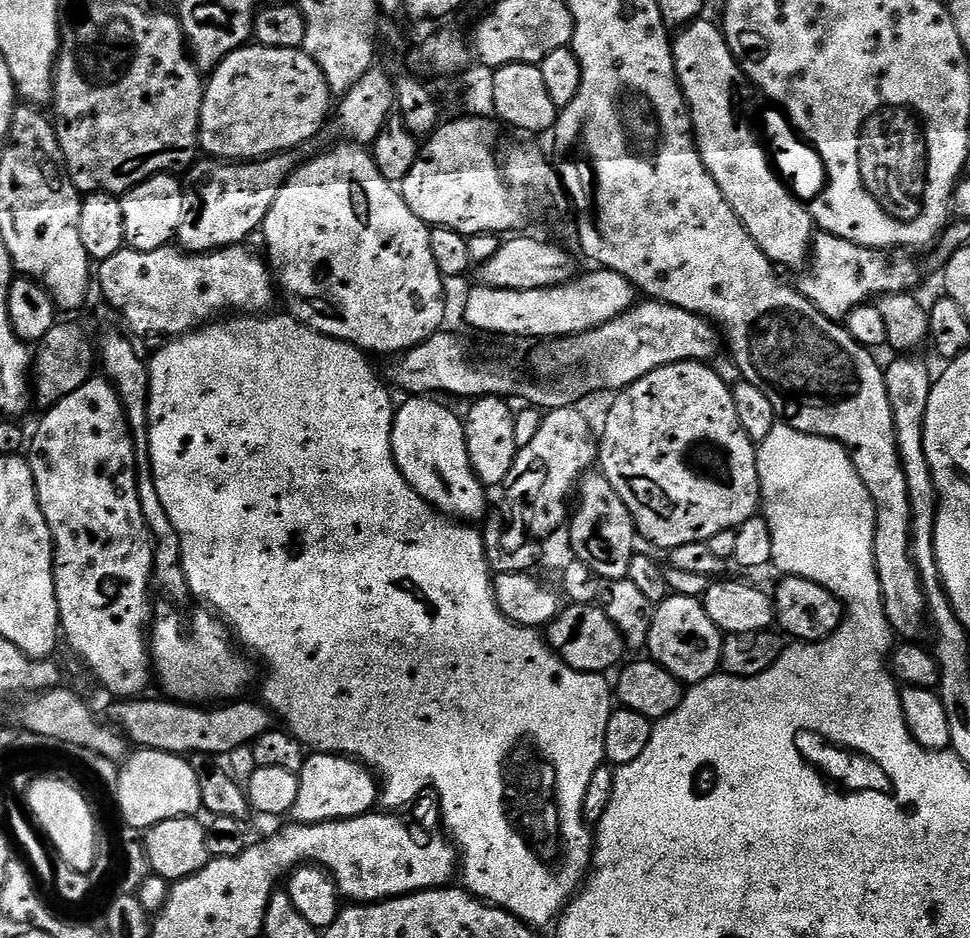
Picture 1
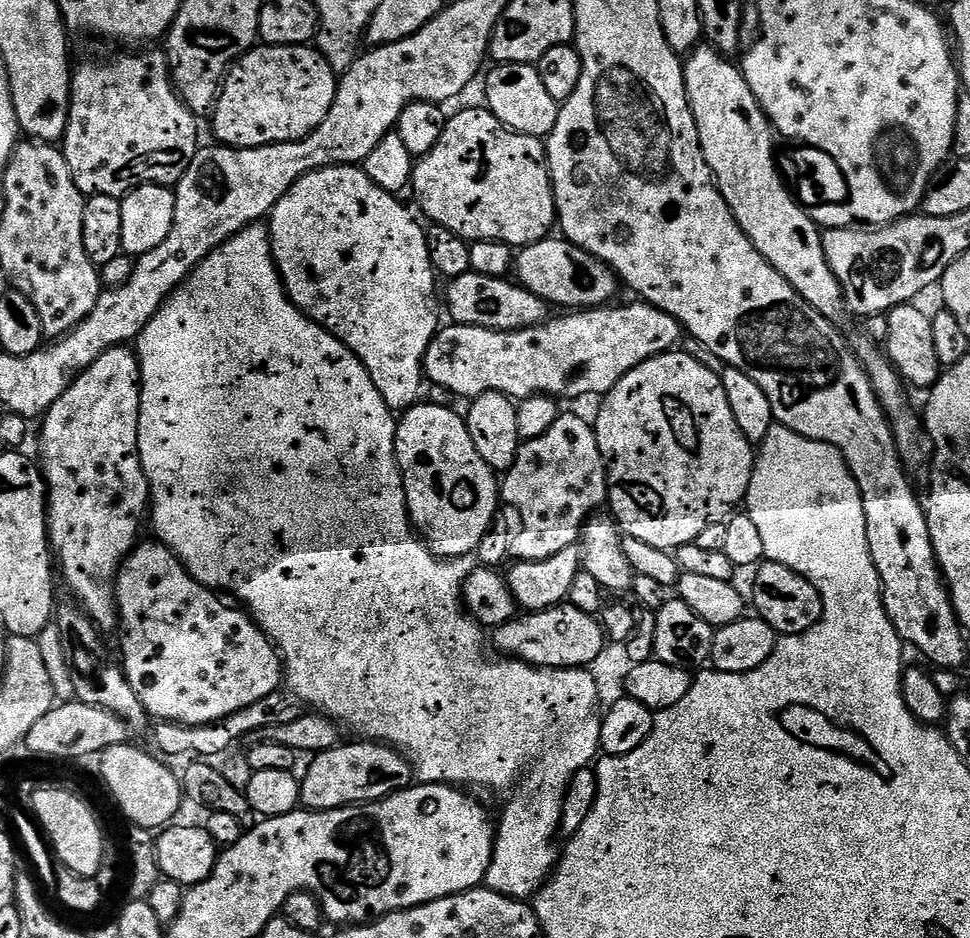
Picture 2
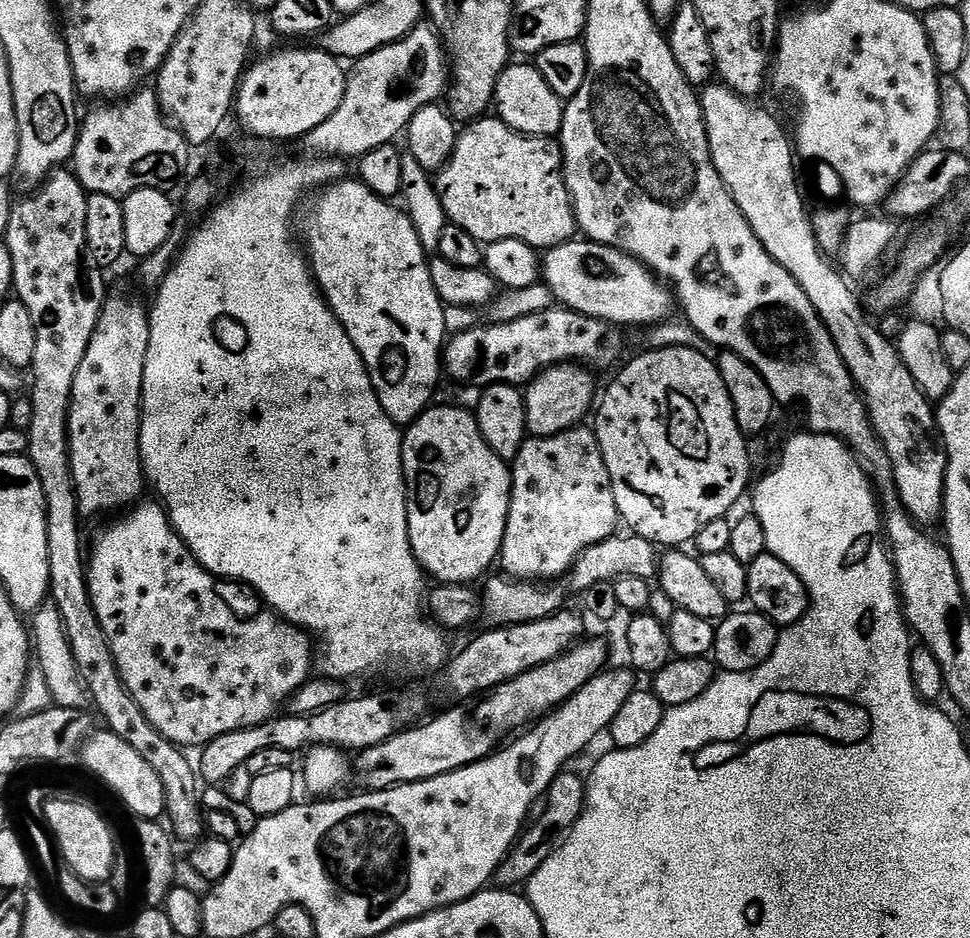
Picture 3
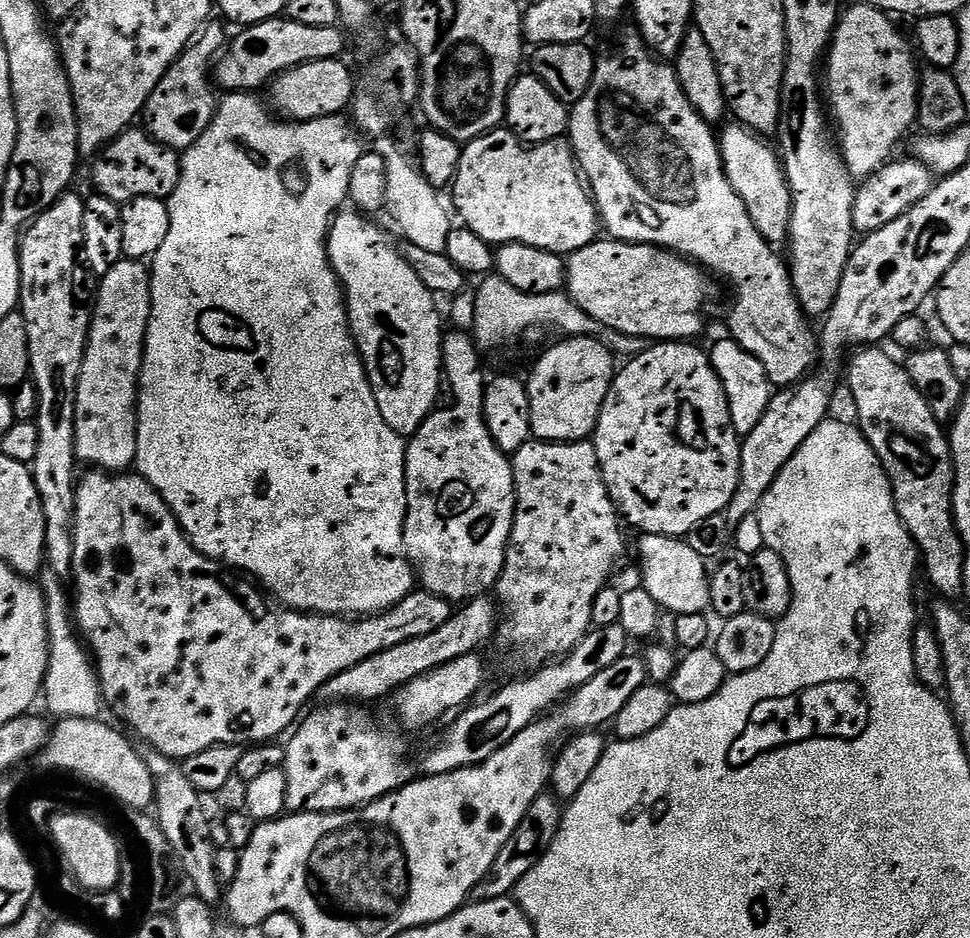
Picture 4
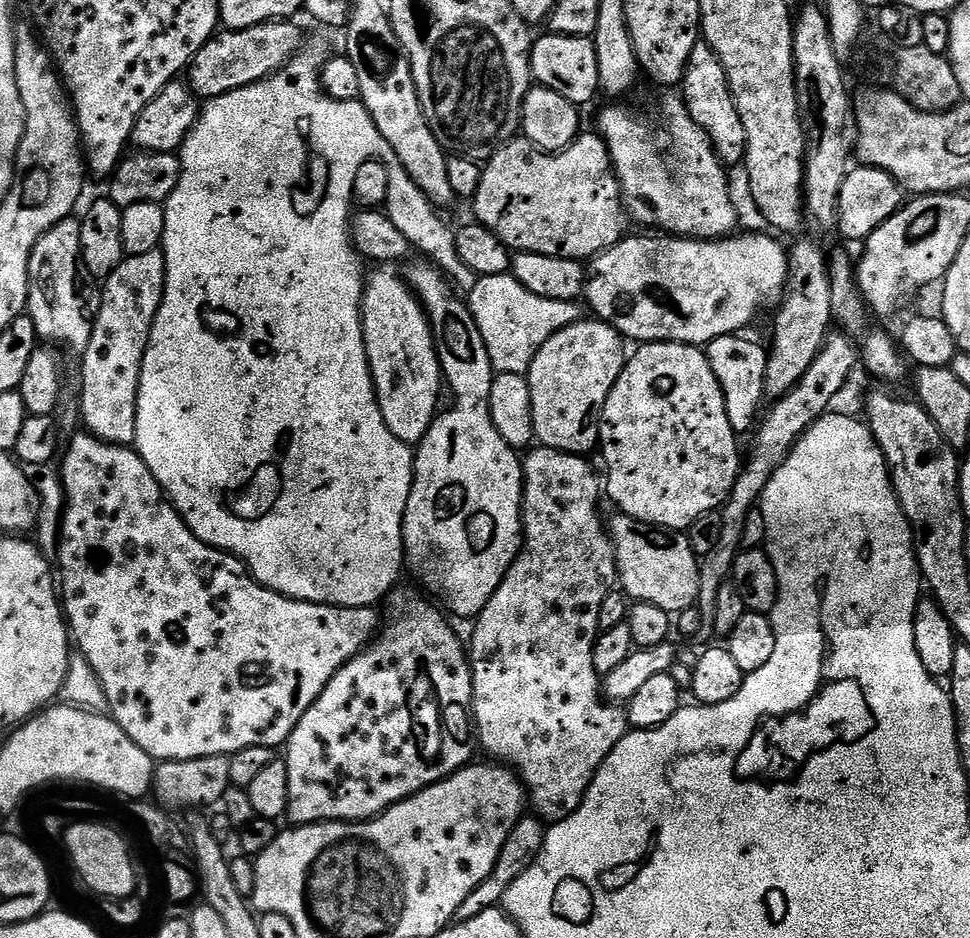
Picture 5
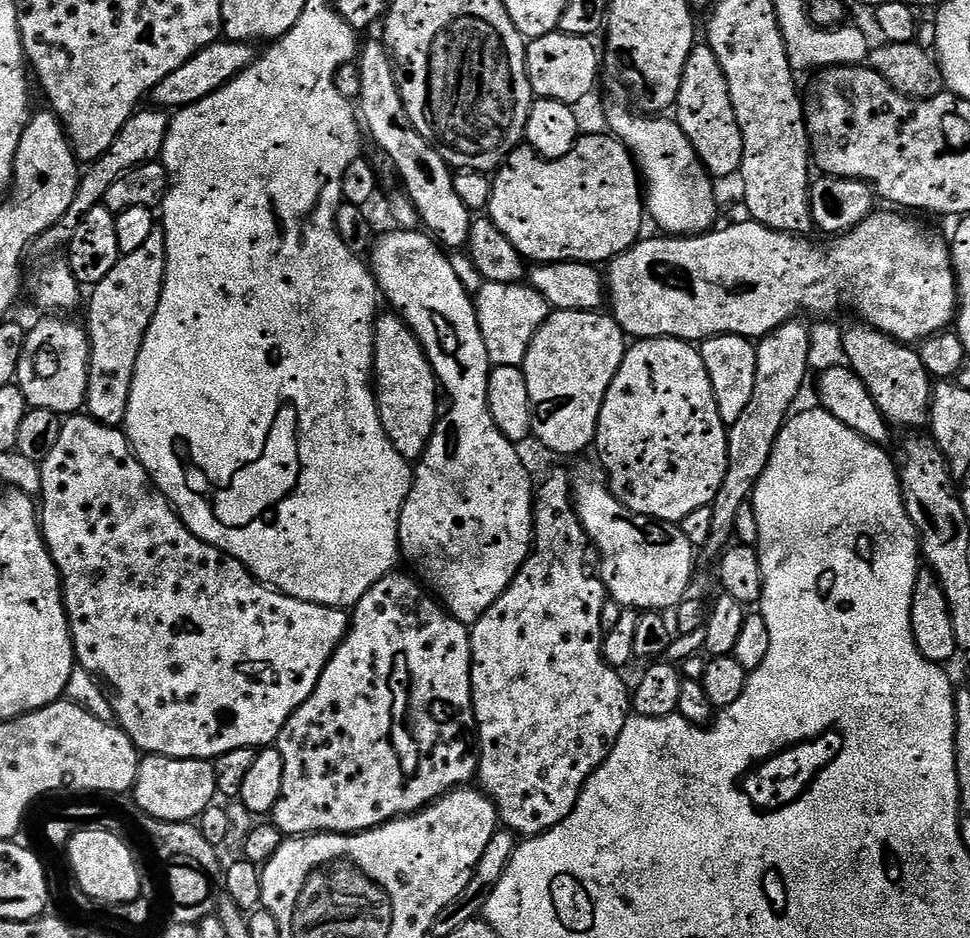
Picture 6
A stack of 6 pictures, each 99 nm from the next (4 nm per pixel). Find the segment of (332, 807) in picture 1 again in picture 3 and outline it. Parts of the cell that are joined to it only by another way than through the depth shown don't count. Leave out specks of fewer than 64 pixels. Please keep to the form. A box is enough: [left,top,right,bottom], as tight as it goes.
[355,638,609,792]

